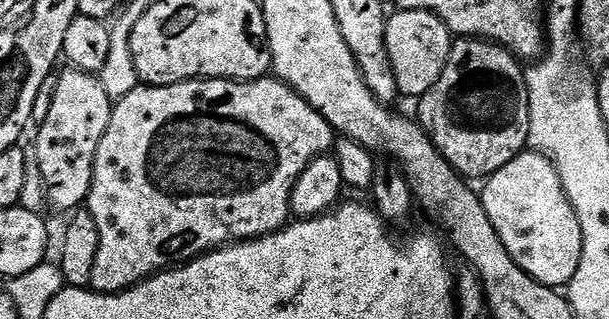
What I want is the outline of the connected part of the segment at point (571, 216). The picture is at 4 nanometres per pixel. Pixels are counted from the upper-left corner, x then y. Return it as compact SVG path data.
M530 149L513 157L509 165L487 176L481 198L509 257L537 282L556 289L566 288L581 265L583 234L581 221L577 221L577 213L550 158Z

